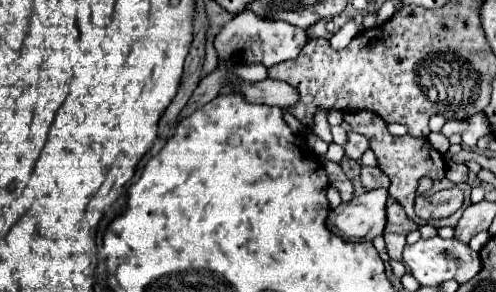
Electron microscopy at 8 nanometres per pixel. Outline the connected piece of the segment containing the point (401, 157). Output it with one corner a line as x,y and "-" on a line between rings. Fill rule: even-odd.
352,111
352,113
346,113
346,115
344,115
344,121
352,127
352,131
368,137
370,149
372,149
374,155
376,155
378,167
390,177
390,195
404,207
406,215
408,215
414,223
418,223
418,225
430,223
430,225
434,225
436,229
446,227
446,225
454,227
454,223
458,223
462,211
466,209
466,205
470,205
470,185
466,185
466,183
456,185
456,187
460,187
460,189
464,191
464,205
462,205
460,211
456,211
456,215
450,215
450,217
440,219
440,221
434,221
434,219
424,221
424,219
416,217
416,213
414,213
414,199
418,197
416,189
418,189
418,183
420,183
422,177
430,177
430,179
432,179
432,189
430,189
426,195
432,195
432,193
436,193
436,191
454,187
454,183
450,183
450,181
446,179
446,173
444,173
446,161
444,161
442,153
438,153
438,151
430,145
430,141
428,141
426,137
410,137
409,134
394,137
394,135
388,131
386,122
382,117
380,117
380,115
374,115
372,111

